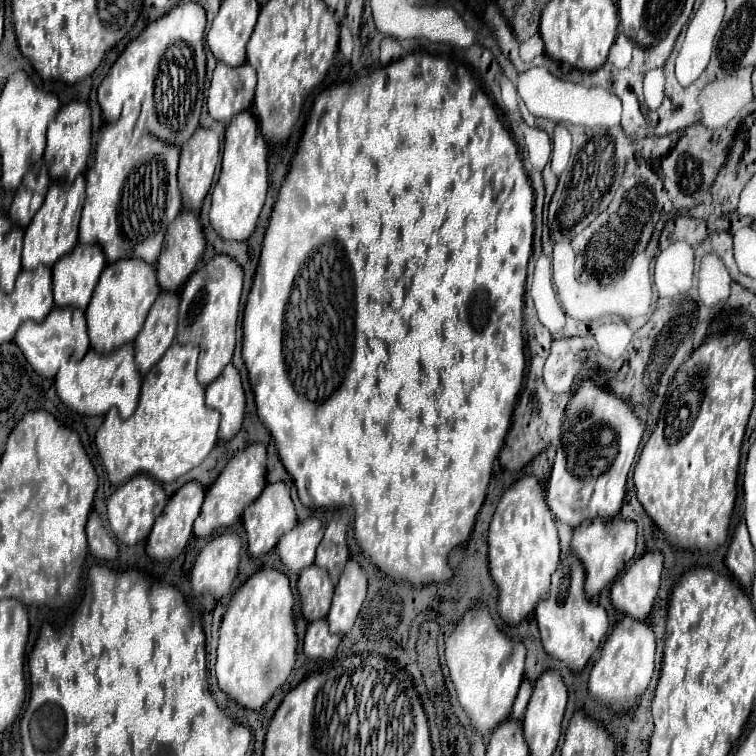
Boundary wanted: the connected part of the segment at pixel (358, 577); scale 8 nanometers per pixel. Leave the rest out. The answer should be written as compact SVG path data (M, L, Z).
M351 559L345 565L341 579L335 587L333 603L331 603L331 609L327 615L327 623L333 633L343 637L345 633L351 631L351 627L359 615L359 609L365 601L365 595L367 595L367 577L365 577L361 565L355 559Z

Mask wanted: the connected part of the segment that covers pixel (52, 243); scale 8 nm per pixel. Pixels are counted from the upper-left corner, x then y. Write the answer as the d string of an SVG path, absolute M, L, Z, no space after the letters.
M79 175L77 181L69 187L65 187L63 183L53 183L49 187L45 205L41 205L41 209L37 211L37 217L33 217L29 229L25 229L23 271L33 271L39 265L53 267L59 257L73 251L73 247L77 245L77 231L79 231L83 199L85 199L85 177L83 175Z

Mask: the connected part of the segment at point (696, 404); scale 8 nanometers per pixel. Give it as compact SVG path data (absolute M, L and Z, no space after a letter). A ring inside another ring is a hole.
M731 331L723 337L709 337L699 349L681 365L669 385L667 401L661 409L655 431L651 433L643 453L637 461L633 479L637 497L653 519L655 531L671 545L691 551L715 551L729 535L731 515L737 497L737 471L741 459L741 443L747 429L747 419L753 409L755 367L751 343L743 333Z

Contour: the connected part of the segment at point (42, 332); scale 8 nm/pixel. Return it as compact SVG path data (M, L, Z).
M53 309L41 323L25 321L25 325L21 325L21 329L17 331L15 343L23 351L29 365L33 365L35 373L53 379L67 353L73 353L75 359L81 359L89 351L85 313L77 313L77 309Z

